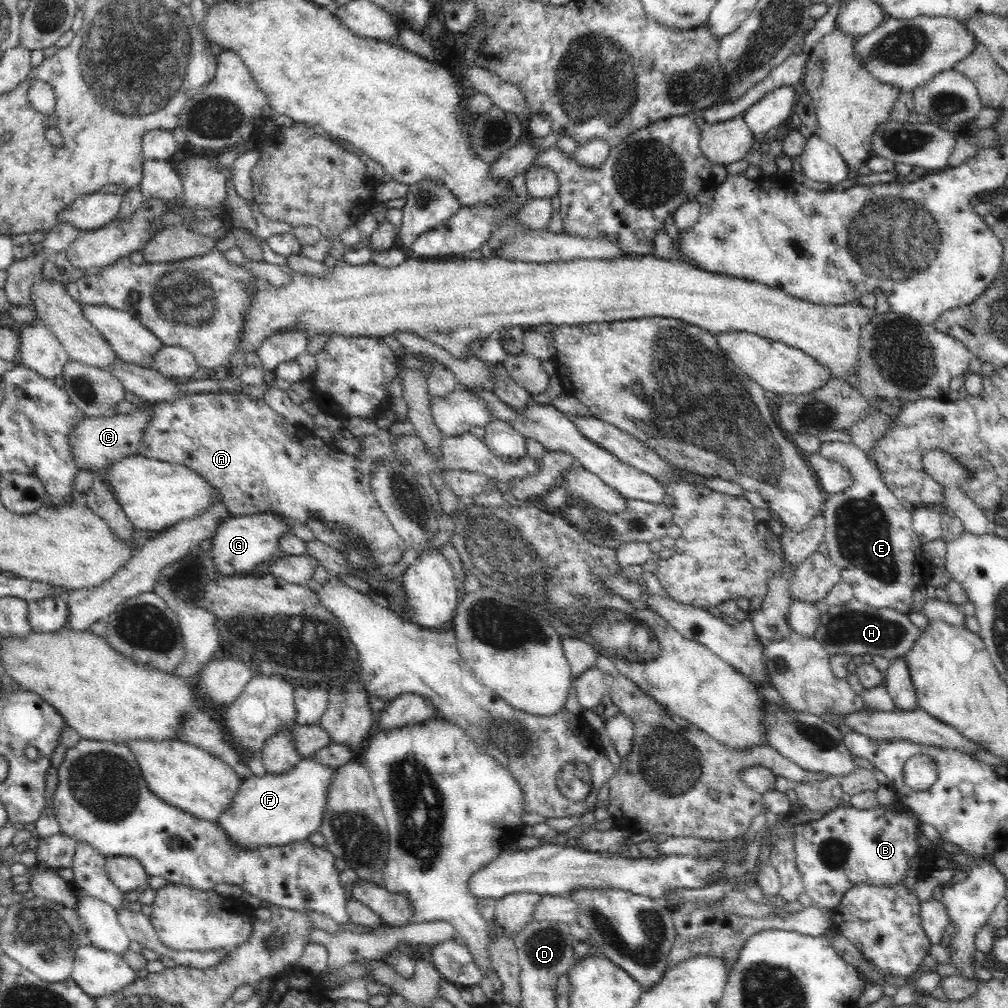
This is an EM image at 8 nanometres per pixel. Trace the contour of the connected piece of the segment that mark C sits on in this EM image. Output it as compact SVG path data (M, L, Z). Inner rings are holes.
M148 403L143 407L135 407L129 414L117 413L116 416L85 417L67 438L76 467L80 471L88 470L94 473L106 468L116 459L138 455L139 440L152 413L153 405Z

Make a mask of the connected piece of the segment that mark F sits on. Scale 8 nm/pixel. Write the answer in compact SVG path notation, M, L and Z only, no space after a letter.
M308 756L301 758L288 772L249 776L238 785L238 792L216 823L238 850L256 850L260 846L285 845L307 839L320 828L328 785L335 770Z

